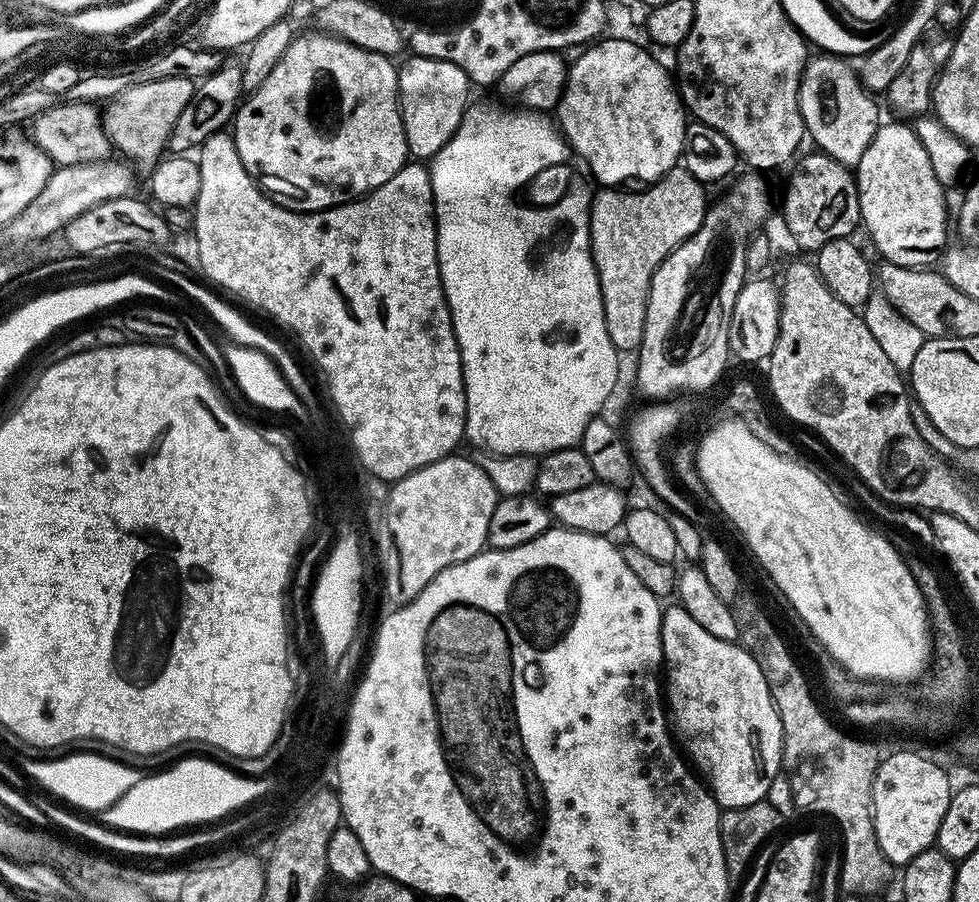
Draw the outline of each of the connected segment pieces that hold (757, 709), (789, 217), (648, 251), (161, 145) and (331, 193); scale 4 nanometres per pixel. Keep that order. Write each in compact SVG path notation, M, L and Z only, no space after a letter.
M679 606L665 607L662 618L662 688L666 693L666 715L670 731L683 755L694 765L721 809L750 806L763 801L770 784L782 772L784 739L782 718L774 706L762 666L739 642L714 638Z
M812 150L809 156L803 156L795 161L796 169L784 192L784 224L793 242L812 254L826 246L826 242L851 237L852 231L856 227L859 229L862 223L853 169L819 150Z
M677 166L670 169L664 177L658 181L649 183L641 192L624 192L628 190L617 190L615 187L608 186L604 192L596 192L592 198L592 208L590 214L590 242L592 243L592 257L594 258L594 266L598 274L598 282L600 283L600 293L602 294L602 302L604 303L604 317L606 318L606 334L610 334L610 342L614 342L617 352L627 354L627 352L635 353L639 349L642 338L644 337L644 327L646 326L646 306L648 305L648 295L650 294L650 286L652 285L652 276L658 270L658 266L668 257L671 252L683 240L688 240L698 230L698 226L702 226L704 215L708 213L710 207L710 196L707 196L705 185L698 178L691 176L683 166Z
M167 76L161 80L141 80L134 82L113 100L107 101L102 123L104 133L108 135L113 149L121 157L132 162L152 159L155 161L161 155L159 152L165 151L168 135L174 130L174 122L178 122L178 114L186 110L186 102L190 102L193 87L194 80L191 76Z
M320 30L313 31L309 36L297 35L293 39L289 48L282 54L281 60L274 66L274 70L270 70L266 80L257 89L247 93L246 99L236 109L234 117L234 139L242 166L246 166L252 179L275 204L295 212L320 212L324 208L334 208L337 204L346 204L349 200L367 196L378 186L390 182L390 178L394 178L394 174L398 174L398 170L403 168L409 159L404 123L400 117L400 98L396 90L397 65L392 65L393 61L381 53L359 48L348 40L325 34Z

